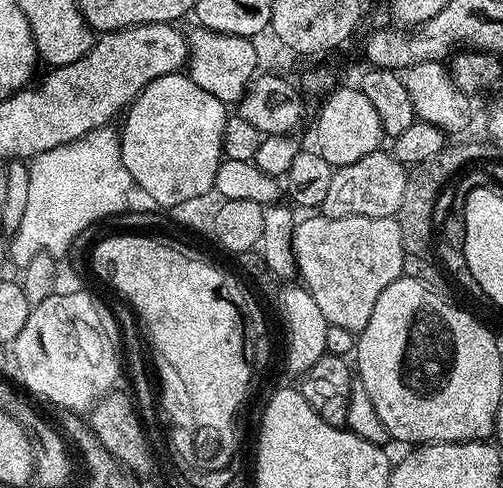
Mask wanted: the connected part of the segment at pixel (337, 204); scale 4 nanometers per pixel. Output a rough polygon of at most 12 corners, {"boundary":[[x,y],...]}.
{"boundary":[[377,150],[335,169],[323,215],[395,217],[409,169]]}

